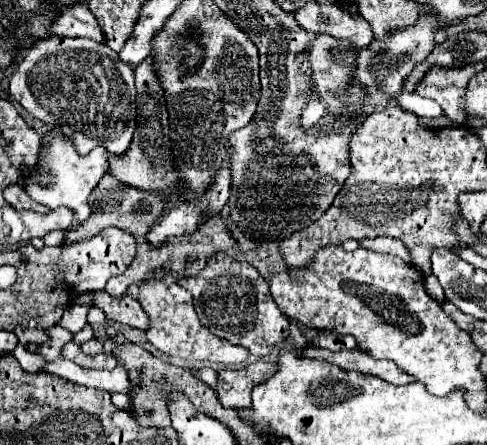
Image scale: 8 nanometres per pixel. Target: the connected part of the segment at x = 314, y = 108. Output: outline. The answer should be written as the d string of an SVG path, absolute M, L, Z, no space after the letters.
M322 101L308 103L306 109L304 109L304 115L302 115L302 123L308 127L308 125L314 125L320 117L324 117L324 105L322 105Z

